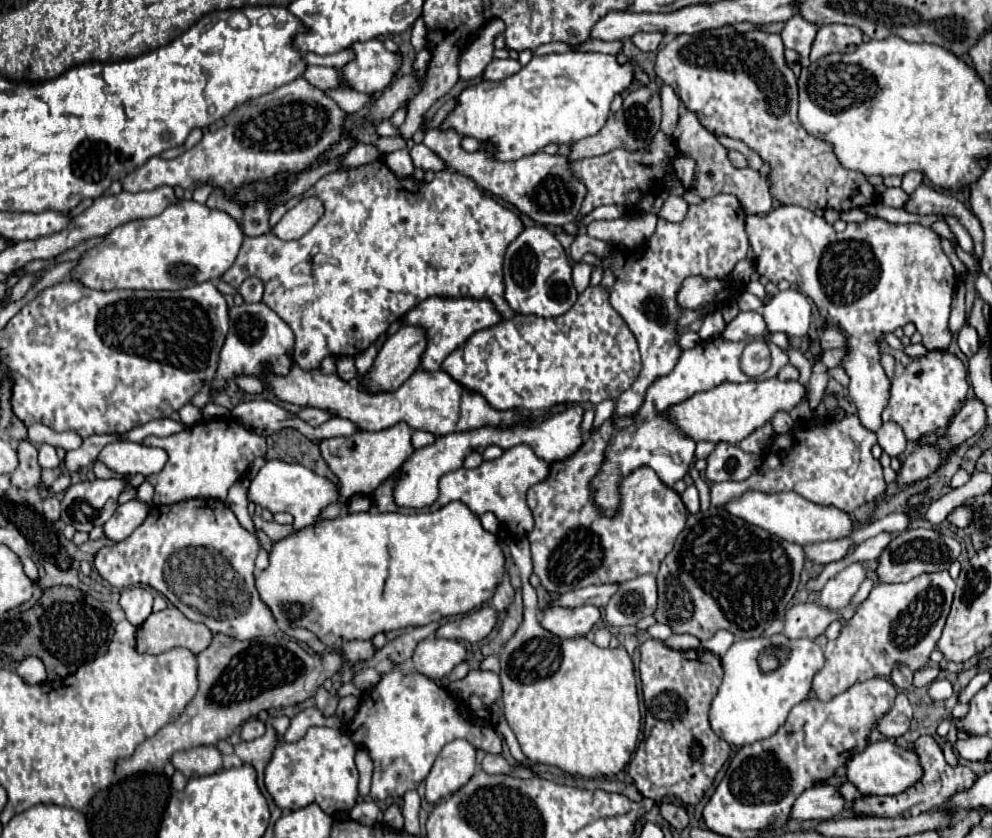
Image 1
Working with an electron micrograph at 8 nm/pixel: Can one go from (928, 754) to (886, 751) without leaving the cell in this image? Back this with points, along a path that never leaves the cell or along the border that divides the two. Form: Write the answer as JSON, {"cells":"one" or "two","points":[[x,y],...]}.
{"cells":"two","points":[[899,792],[907,791],[907,788],[913,786],[923,775],[923,769],[919,764],[919,757],[910,750]]}

